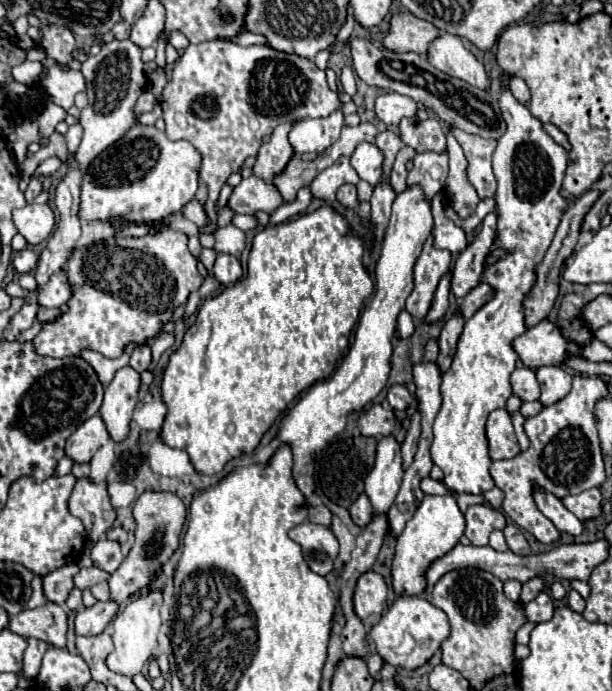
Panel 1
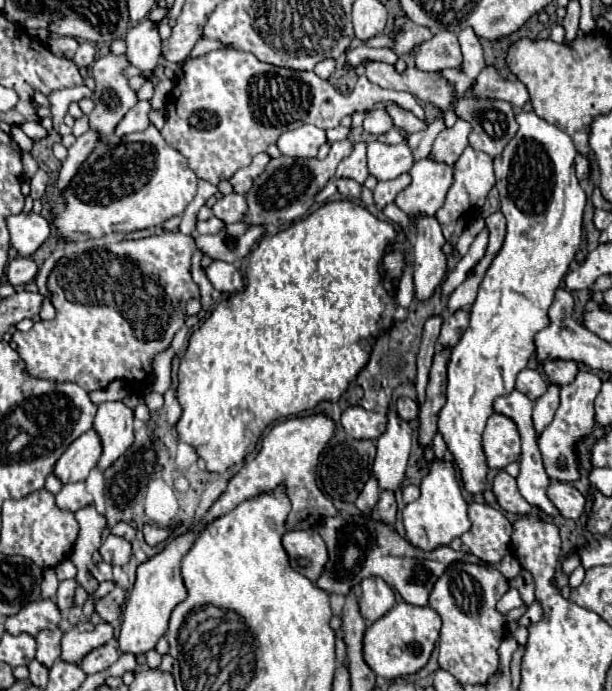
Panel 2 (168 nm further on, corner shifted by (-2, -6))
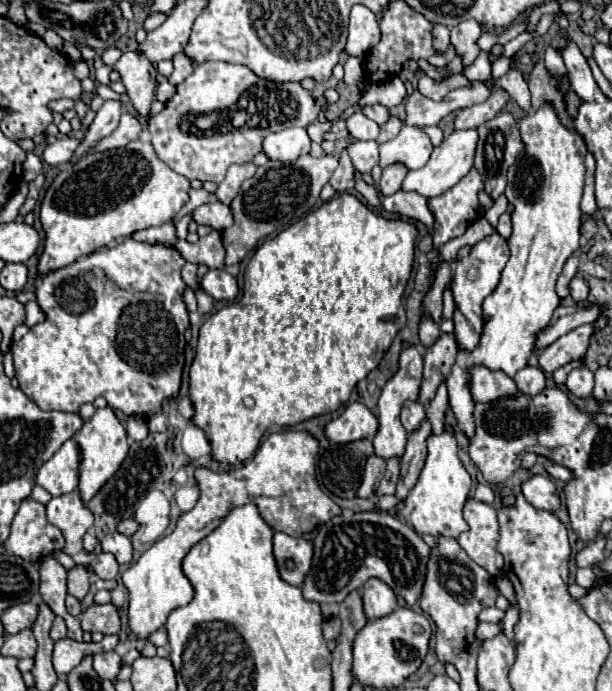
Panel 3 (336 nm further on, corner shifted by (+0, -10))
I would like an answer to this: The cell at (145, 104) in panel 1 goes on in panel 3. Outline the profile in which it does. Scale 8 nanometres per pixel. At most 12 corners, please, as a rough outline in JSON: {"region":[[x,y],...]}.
{"region":[[124,112],[120,126],[96,150],[126,146],[140,138],[142,122]]}

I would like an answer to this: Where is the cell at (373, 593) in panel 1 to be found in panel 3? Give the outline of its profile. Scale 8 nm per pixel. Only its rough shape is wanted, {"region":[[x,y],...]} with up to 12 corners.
{"region":[[378,578],[362,586],[368,620],[396,610],[396,594]]}

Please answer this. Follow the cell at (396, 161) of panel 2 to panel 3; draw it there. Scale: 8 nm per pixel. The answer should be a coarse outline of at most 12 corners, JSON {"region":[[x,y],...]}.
{"region":[[402,128],[380,144],[380,168],[422,168],[432,142],[420,128]]}

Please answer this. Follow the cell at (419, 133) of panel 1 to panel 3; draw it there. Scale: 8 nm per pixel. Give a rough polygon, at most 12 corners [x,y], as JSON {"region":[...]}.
{"region":[[382,104],[366,106],[364,114],[378,124],[390,118],[388,108]]}

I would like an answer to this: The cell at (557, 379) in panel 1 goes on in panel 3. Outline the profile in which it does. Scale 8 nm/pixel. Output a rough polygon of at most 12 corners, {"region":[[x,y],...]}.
{"region":[[592,324],[580,326],[538,354],[552,374],[586,354]]}

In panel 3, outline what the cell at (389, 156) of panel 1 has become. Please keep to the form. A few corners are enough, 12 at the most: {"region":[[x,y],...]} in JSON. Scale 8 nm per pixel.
{"region":[[398,118],[390,120],[380,128],[378,144],[396,138],[402,128]]}

